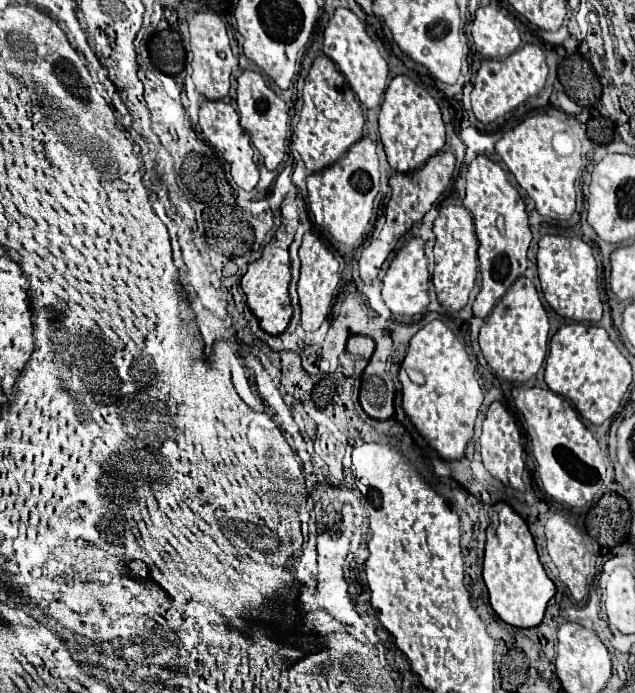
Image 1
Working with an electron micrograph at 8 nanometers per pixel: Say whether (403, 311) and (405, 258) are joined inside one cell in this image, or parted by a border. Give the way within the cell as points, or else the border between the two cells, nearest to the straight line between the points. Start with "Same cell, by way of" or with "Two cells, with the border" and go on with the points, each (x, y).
Same cell, by way of (402, 297), (411, 288)

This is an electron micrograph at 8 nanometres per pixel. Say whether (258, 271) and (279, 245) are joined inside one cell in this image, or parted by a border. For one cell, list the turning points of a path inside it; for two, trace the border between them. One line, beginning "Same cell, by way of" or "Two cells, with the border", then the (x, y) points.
Same cell, by way of (270, 248)

